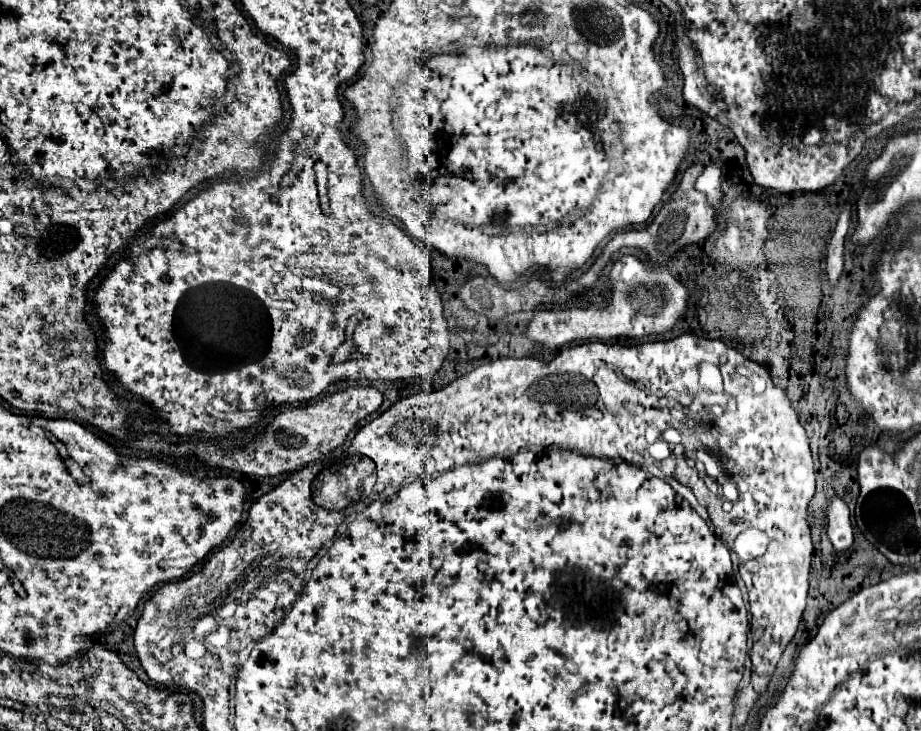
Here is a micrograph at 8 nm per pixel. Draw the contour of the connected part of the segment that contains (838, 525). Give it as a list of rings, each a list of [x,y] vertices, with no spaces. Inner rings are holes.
[[[832,497],[826,507],[826,533],[836,551],[846,551],[854,541],[854,531],[850,523],[848,505],[840,497]]]

